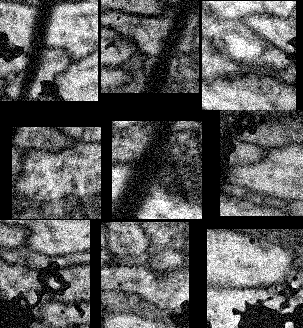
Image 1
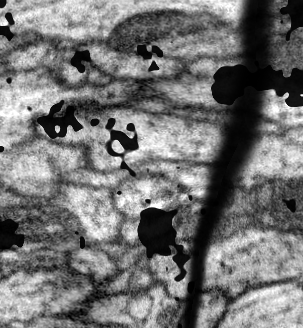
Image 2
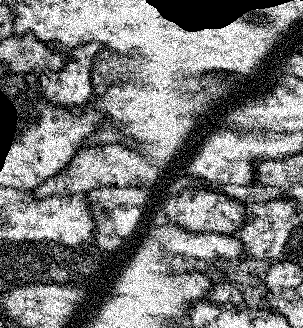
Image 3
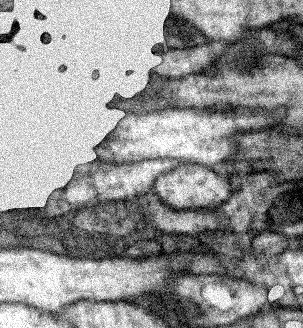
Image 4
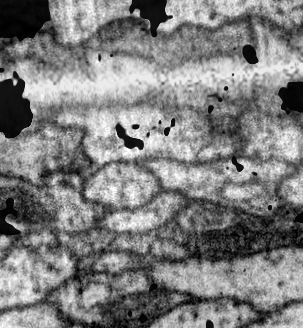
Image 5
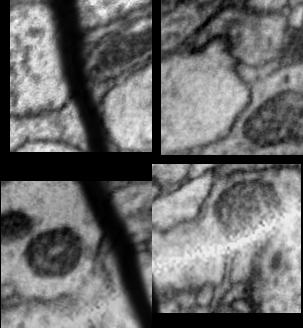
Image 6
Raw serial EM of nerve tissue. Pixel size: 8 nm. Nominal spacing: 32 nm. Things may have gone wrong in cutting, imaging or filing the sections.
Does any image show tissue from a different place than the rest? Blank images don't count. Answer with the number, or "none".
6

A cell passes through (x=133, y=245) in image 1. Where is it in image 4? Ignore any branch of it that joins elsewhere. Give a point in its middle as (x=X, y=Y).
(x=275, y=243)

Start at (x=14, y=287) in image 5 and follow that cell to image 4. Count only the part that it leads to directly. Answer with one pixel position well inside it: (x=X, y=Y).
(x=294, y=280)

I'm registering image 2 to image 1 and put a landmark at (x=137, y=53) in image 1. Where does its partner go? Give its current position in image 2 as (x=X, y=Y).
(x=179, y=197)

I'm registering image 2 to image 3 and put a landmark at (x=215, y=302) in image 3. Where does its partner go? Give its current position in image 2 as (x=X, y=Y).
(x=152, y=282)

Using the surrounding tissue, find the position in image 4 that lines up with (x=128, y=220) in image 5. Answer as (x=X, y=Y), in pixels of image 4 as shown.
(x=183, y=221)

